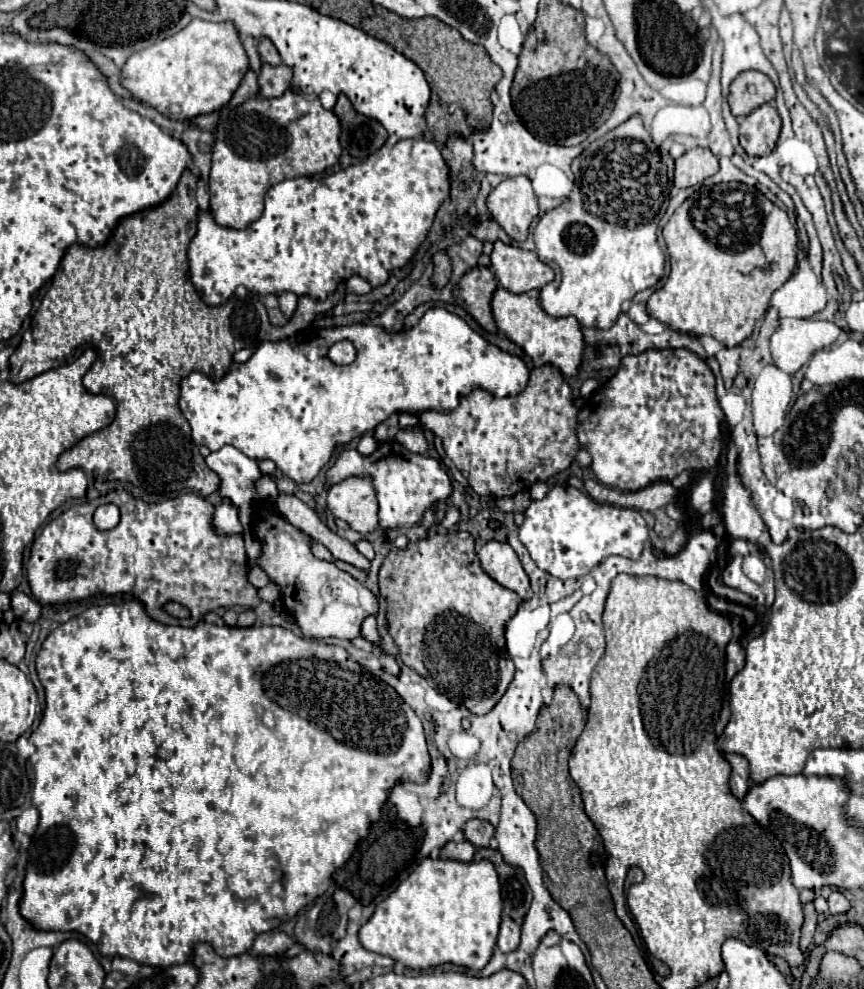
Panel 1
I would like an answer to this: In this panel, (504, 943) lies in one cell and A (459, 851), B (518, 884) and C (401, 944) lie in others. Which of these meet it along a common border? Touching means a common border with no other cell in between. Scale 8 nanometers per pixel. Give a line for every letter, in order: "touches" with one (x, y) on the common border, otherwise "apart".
A: apart
B: touches (512, 918)
C: touches (498, 932)

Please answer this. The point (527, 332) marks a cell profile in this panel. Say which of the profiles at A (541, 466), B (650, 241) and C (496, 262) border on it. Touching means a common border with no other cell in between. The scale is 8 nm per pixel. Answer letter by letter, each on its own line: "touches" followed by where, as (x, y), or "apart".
A: touches (544, 364)
B: touches (556, 316)
C: touches (517, 292)

